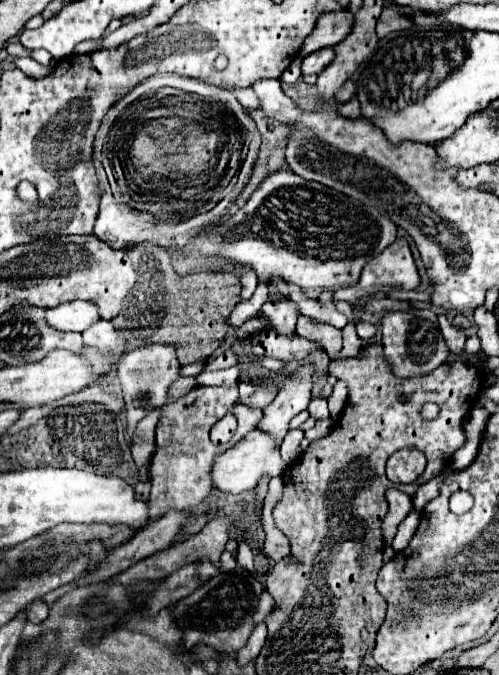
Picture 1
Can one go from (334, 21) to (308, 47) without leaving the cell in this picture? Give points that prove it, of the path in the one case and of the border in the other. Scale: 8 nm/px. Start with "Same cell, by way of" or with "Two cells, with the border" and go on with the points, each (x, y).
Same cell, by way of (318, 36)

